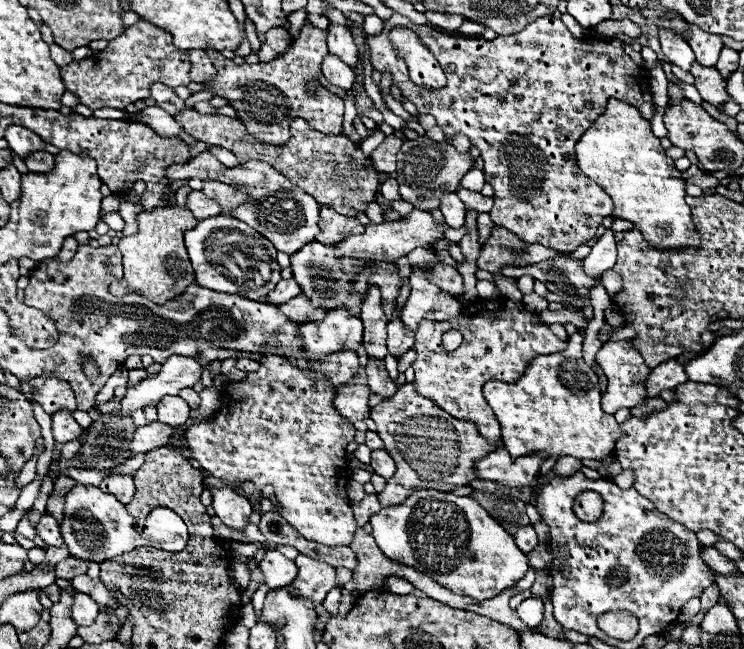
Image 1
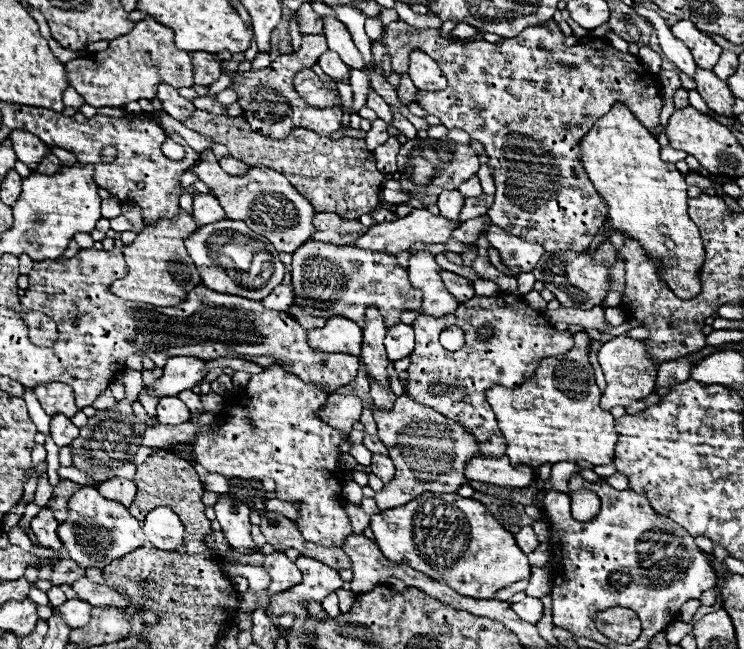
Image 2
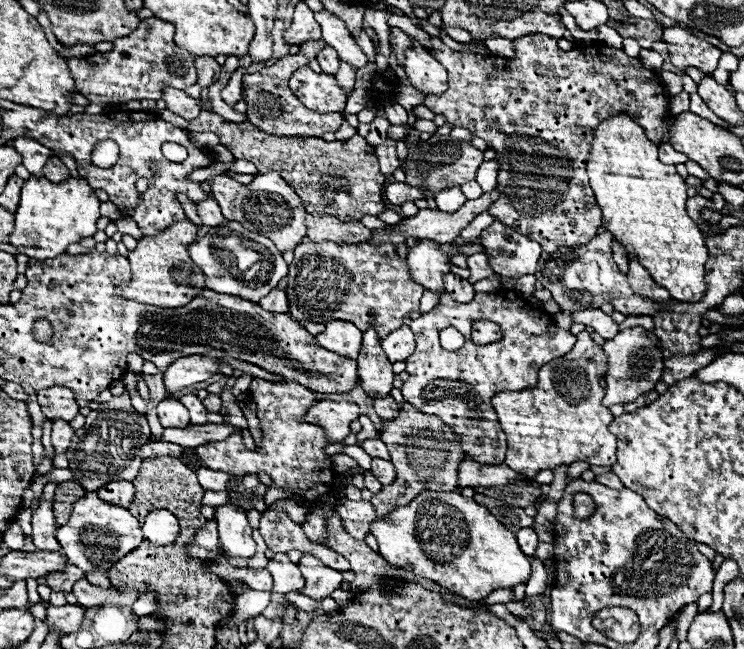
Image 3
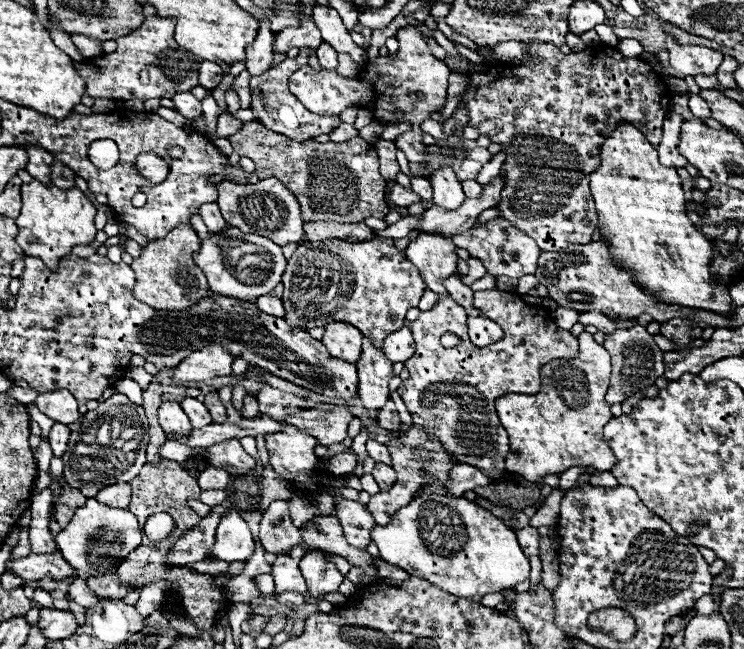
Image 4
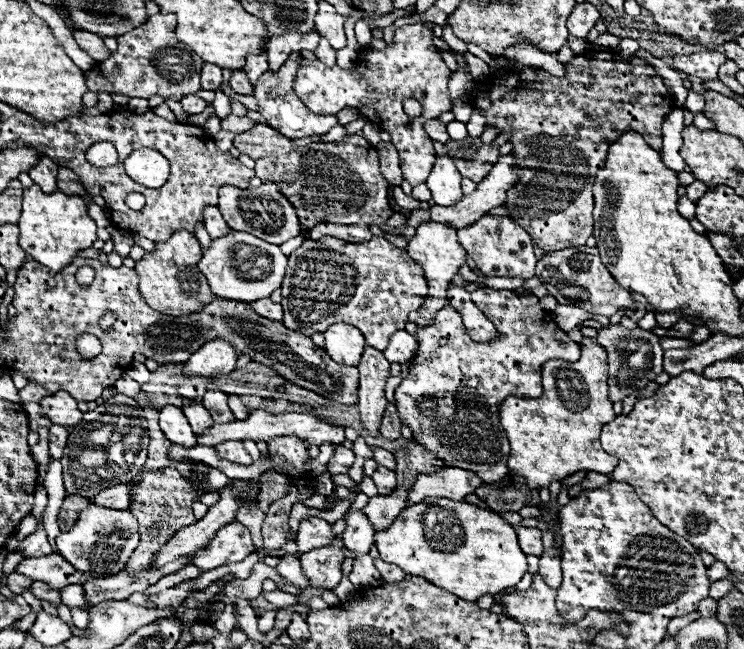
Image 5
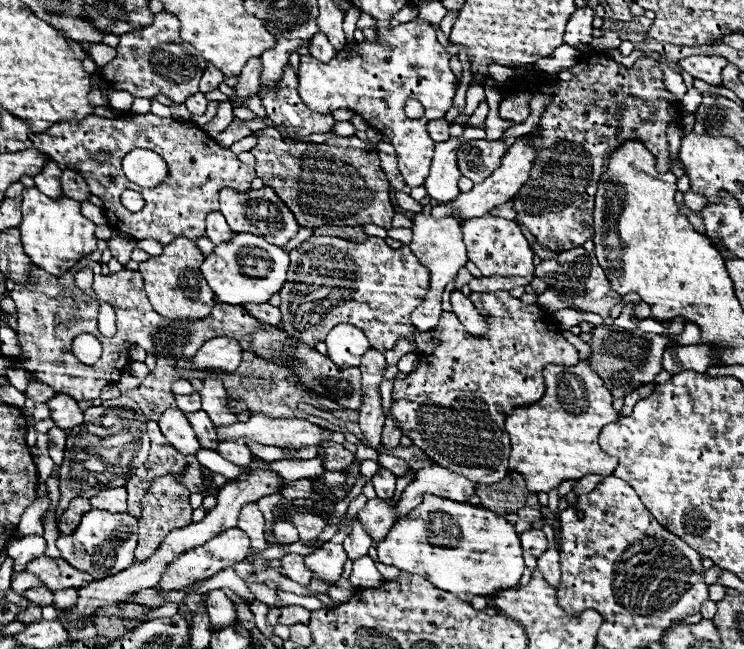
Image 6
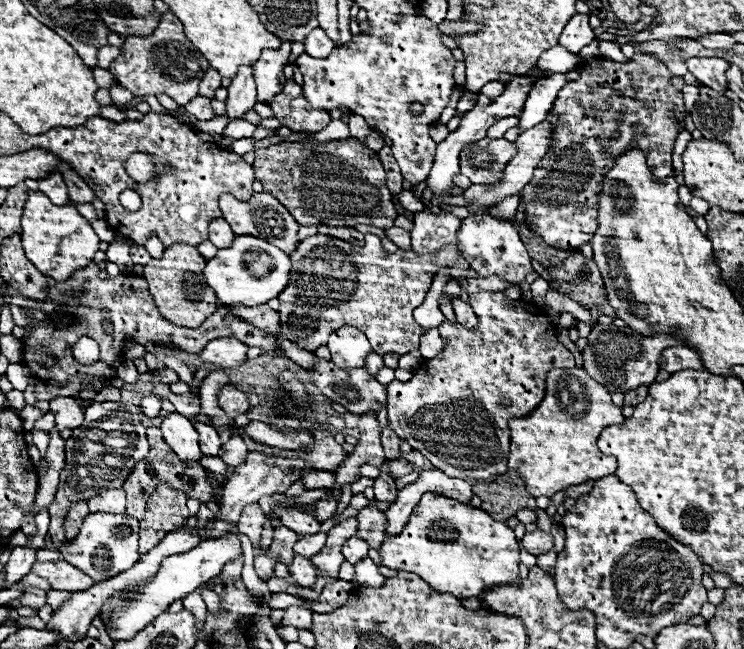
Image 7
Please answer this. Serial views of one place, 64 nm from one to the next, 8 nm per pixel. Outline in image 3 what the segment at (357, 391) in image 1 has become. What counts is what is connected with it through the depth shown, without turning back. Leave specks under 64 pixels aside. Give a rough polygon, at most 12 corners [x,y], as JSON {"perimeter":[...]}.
{"perimeter":[[324,400],[302,420],[342,442],[360,412],[356,404]]}

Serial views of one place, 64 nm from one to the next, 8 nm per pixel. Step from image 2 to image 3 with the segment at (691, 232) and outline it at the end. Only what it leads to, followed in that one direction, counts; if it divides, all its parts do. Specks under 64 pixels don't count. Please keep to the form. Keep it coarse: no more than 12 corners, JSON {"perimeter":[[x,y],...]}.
{"perimeter":[[628,114],[596,128],[602,228],[682,302],[708,248],[684,178]]}

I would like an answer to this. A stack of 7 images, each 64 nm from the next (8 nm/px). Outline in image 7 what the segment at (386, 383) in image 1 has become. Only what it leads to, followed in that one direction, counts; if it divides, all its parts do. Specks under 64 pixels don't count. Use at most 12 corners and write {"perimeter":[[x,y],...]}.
{"perimeter":[[386,426],[380,442],[386,460],[400,458],[400,438]]}

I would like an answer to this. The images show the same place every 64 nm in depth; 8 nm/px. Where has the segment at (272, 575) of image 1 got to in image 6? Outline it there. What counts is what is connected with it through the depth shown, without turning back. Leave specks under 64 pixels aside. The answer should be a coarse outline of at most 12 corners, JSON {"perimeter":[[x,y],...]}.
{"perimeter":[[286,554],[284,572],[290,580],[308,586],[312,572],[304,556]]}

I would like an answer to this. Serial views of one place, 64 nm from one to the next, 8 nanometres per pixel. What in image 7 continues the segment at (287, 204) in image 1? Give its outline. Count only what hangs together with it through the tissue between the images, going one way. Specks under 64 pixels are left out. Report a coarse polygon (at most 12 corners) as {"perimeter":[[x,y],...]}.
{"perimeter":[[270,194],[248,202],[220,196],[236,236],[250,234],[286,254],[298,248],[298,226]]}

